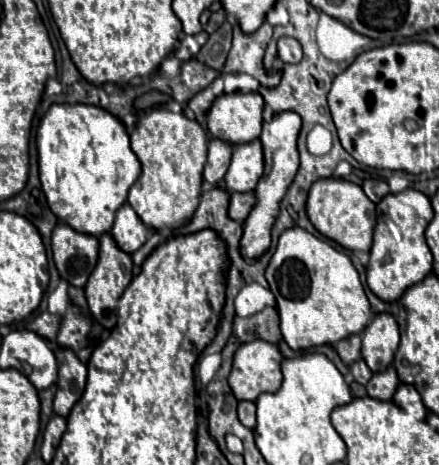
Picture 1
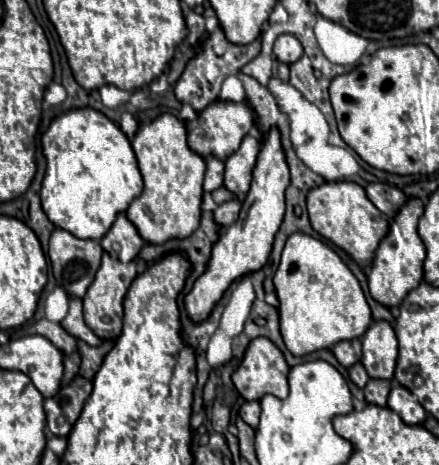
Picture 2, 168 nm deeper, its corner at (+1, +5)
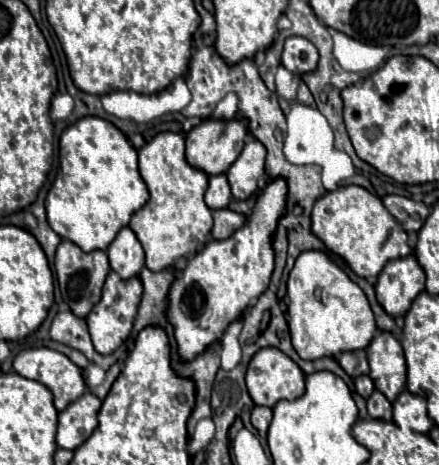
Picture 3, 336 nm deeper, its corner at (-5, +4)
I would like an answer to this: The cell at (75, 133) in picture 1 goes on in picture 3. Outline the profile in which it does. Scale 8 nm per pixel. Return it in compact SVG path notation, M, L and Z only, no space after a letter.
M82 117L60 135L60 159L58 181L52 187L50 199L46 199L50 227L82 251L106 249L116 233L128 225L132 213L148 201L146 183L138 173L136 149L110 121Z

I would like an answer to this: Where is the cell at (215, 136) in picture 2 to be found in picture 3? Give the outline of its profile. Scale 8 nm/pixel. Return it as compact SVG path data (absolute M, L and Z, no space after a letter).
M234 117L234 119L204 119L198 127L186 133L186 161L206 171L208 175L226 173L226 169L238 159L238 153L242 153L244 137L248 133L248 121L246 117Z

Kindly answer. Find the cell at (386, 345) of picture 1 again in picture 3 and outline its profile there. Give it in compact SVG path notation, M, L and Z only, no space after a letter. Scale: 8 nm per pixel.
M378 331L366 347L366 353L370 363L370 379L378 391L394 401L398 393L406 389L406 361L400 341L388 331Z

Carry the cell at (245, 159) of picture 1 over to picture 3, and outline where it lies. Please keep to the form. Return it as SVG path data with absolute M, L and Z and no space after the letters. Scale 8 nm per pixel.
M250 141L244 145L244 151L226 173L234 199L248 199L256 193L264 177L264 159L266 149L260 141Z

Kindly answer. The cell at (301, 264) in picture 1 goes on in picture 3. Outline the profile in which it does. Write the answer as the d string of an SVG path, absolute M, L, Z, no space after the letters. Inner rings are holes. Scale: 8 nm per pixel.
M302 251L288 275L288 293L286 293L286 319L290 327L290 337L296 353L302 359L320 359L320 357L332 357L342 351L356 351L368 347L368 343L374 337L376 321L374 313L368 305L368 299L364 291L322 251ZM320 287L320 297L316 297L316 289Z

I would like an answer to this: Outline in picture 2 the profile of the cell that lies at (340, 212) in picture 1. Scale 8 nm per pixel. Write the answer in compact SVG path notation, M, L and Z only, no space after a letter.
M324 182L308 192L308 214L312 228L326 240L342 248L356 264L370 266L380 240L388 234L390 220L366 196L364 188L354 182Z

